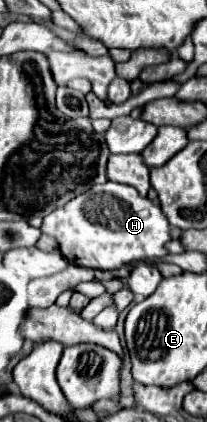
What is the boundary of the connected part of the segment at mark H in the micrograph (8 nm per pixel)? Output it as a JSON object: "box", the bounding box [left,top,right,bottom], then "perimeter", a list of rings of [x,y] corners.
{"box":[40,180,172,270],"perimeter":[[[110,180],[48,214],[40,230],[58,240],[60,252],[70,264],[96,270],[116,270],[130,262],[164,258],[168,254],[166,242],[172,240],[170,222],[158,202],[140,196],[134,186]]]}

